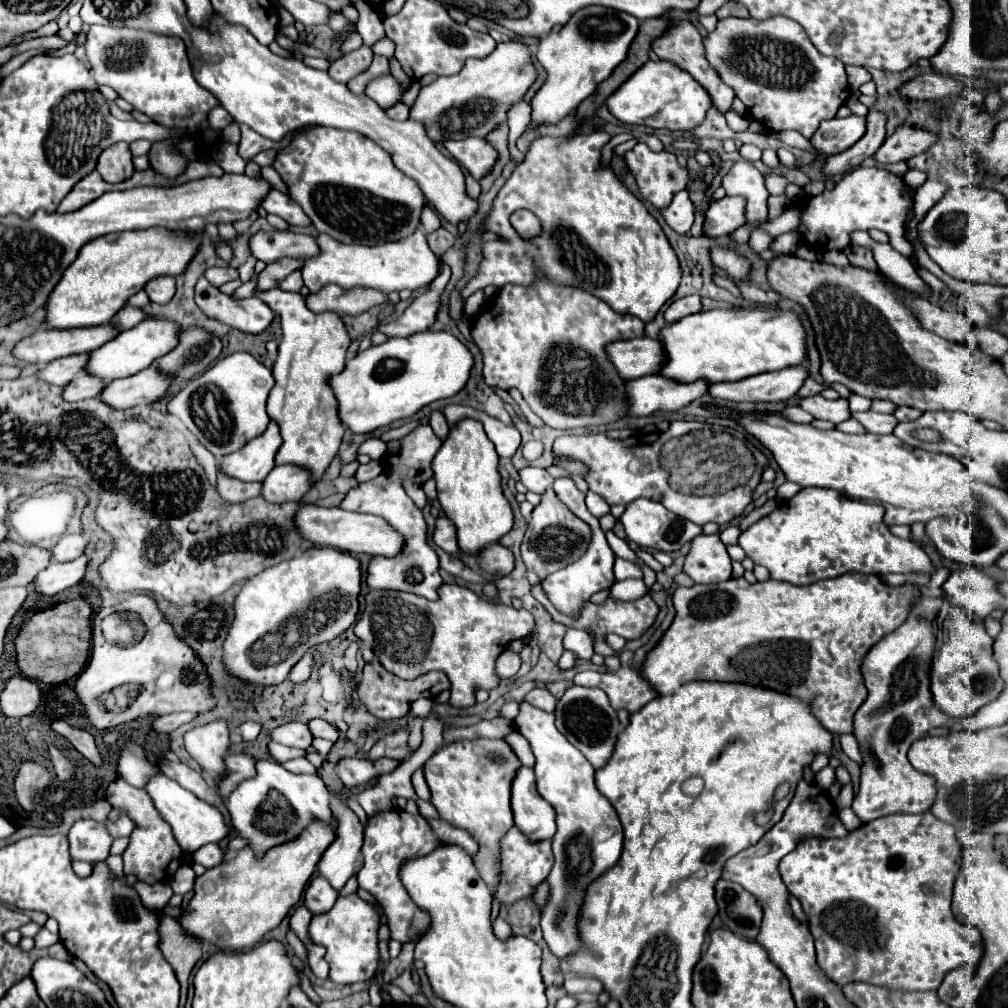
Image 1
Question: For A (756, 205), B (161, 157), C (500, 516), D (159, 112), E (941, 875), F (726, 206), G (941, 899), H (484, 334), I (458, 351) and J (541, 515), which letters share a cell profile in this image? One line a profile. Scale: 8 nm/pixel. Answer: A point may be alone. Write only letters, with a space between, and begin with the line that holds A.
A
B D
C
E G
F
H
I
J

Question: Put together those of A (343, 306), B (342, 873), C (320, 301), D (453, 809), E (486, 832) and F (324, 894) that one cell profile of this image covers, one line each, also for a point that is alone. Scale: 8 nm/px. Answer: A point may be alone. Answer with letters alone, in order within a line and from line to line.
A C
B
D E
F

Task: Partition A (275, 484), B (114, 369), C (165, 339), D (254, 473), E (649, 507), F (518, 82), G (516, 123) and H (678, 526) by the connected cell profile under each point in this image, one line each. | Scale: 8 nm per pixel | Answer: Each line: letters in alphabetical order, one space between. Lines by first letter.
A
B C
D
E H
F
G

